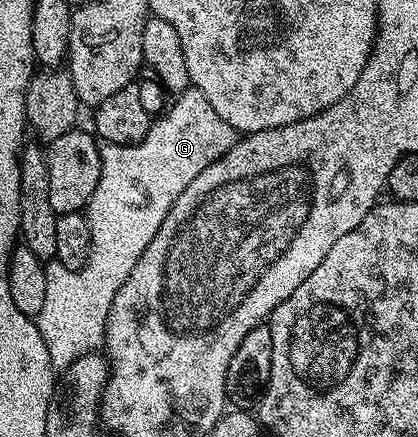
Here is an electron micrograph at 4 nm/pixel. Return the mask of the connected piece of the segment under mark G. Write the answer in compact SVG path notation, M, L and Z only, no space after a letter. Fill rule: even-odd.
M188 87L171 101L170 107L148 129L143 140L136 144L105 143L100 149L102 174L98 178L98 186L90 198L86 215L92 245L84 268L77 272L66 270L66 266L55 262L45 263L46 298L42 310L35 316L38 330L42 334L42 342L46 342L46 354L50 354L53 369L63 370L77 362L83 355L95 353L104 343L104 327L110 314L110 306L114 302L114 294L122 290L122 282L130 278L130 270L142 258L146 246L154 242L154 234L162 226L166 214L178 202L178 194L206 170L222 154L226 154L236 145L238 133L231 128L230 122L218 118L214 106L206 102L206 94L202 90Z

